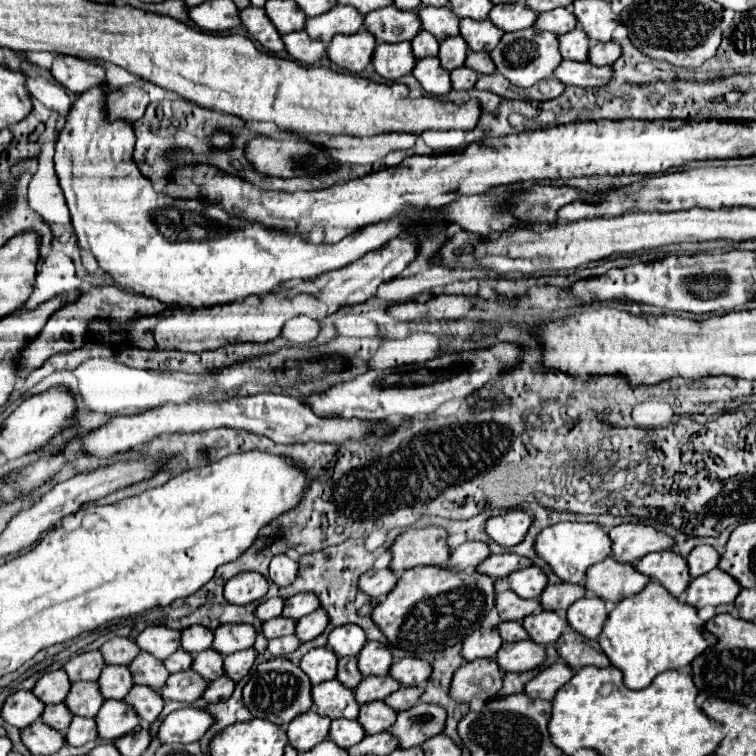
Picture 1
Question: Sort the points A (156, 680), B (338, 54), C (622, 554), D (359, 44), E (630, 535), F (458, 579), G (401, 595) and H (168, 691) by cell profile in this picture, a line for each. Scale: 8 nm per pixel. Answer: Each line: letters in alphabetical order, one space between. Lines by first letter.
A
B D
C E
F G
H

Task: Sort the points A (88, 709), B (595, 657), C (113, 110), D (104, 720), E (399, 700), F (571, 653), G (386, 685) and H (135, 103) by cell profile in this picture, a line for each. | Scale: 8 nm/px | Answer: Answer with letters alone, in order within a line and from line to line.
A
B F
C H
D
E
G

